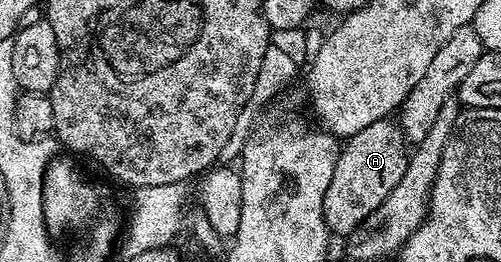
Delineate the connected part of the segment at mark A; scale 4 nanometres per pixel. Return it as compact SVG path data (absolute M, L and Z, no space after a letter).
M392 119L370 123L370 127L362 127L358 135L341 144L338 163L334 163L334 175L330 175L330 187L326 187L324 196L324 222L329 234L355 233L371 213L382 207L386 195L398 187L408 166L410 153L404 148L404 133Z

